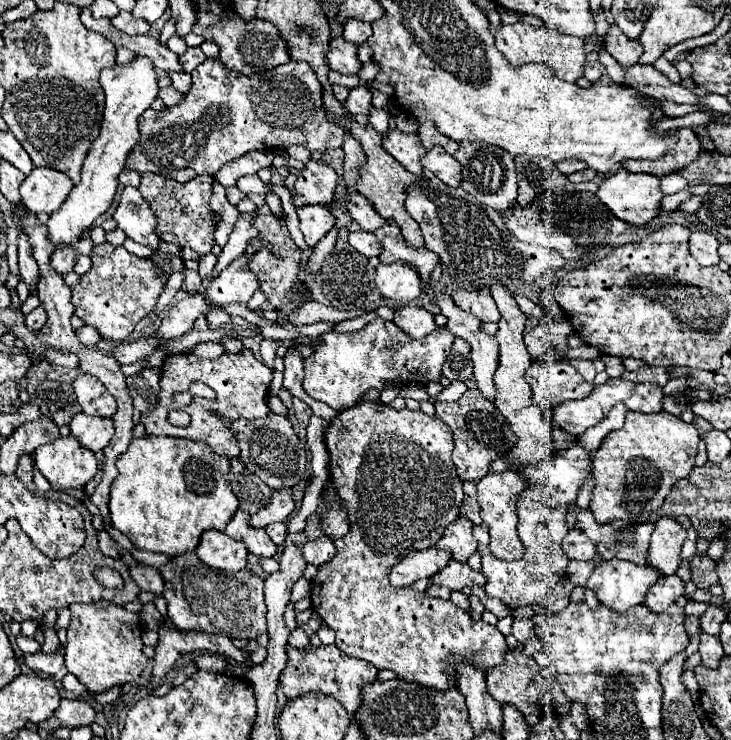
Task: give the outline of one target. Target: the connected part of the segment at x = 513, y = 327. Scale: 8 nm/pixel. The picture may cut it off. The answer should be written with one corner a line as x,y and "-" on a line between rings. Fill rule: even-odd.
494,284
492,286
492,296
498,304
498,310
502,314
500,318
500,328
496,332
496,338
498,338
498,344
500,344
500,368
496,370
494,374
494,384
498,388
498,396
496,396
496,408
498,412
506,418
506,422
510,424
512,432
516,434
516,444
510,452
506,452
506,460
510,462
510,466
514,470
522,470
530,464
538,464
538,462
544,462
544,460
552,460
552,456
556,456
556,446
554,446
554,434
552,434
552,428
550,428
550,422
544,418
542,410
536,408
532,404
532,392
530,392
530,384
526,382
526,376
524,372
528,370
528,366
532,364
530,362
530,354
524,346
524,340
522,340
522,332
524,332
524,324
526,324
526,316
524,312
518,308
512,292
508,290
508,286
504,284

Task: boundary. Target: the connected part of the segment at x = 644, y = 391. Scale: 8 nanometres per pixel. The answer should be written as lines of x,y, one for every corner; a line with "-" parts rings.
608,378
604,384
600,386
594,386
592,394
582,398
582,400
572,400
572,402
564,402
556,408
556,422
562,430
566,430
568,434
572,436
580,436
584,434
588,428
596,426
598,422
602,422
608,412
612,410
612,406
616,402
624,402
624,406
628,410
638,410
638,412
662,412
662,406
664,406
664,392
662,392
662,386
658,384
634,384
634,382
628,382
624,378

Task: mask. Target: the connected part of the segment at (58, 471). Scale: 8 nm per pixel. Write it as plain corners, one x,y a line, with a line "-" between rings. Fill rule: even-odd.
60,436
36,448
34,462
56,492
84,488
98,472
94,452
86,450
74,436

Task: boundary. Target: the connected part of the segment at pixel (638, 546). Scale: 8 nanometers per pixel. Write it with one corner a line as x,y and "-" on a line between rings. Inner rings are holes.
576,502
568,504
568,512
576,516
576,528
584,530
590,540
594,540
598,554
602,560
628,560
638,566
644,566
648,560
652,524
636,524
628,526
624,520
610,520
608,524
596,522
592,510
580,510

